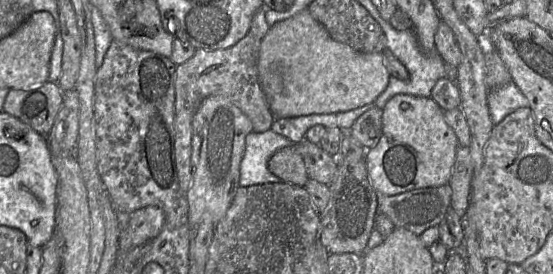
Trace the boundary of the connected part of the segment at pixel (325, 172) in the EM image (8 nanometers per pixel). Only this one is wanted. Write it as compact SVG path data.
M305 138L296 147L303 157L309 179L330 185L338 169L338 158Z

